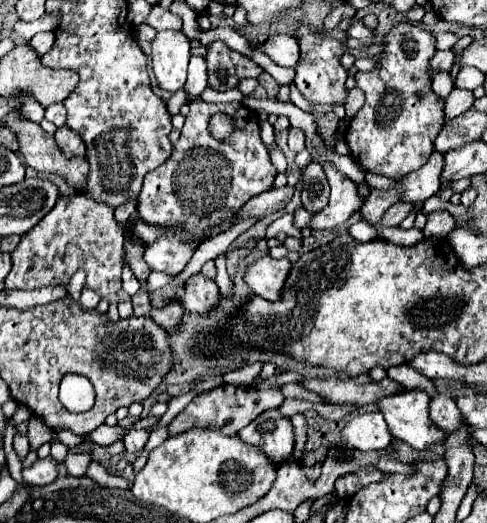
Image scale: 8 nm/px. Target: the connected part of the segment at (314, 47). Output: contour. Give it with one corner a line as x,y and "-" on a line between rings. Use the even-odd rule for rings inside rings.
298,27
298,37
300,37
300,53
302,53
300,67
296,67
296,77
294,77
298,91
312,105
344,103
346,93
348,93
344,87
348,71
340,65
340,55
344,53
342,45
332,37
326,37
322,33
314,33
310,27

